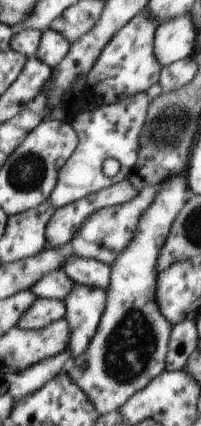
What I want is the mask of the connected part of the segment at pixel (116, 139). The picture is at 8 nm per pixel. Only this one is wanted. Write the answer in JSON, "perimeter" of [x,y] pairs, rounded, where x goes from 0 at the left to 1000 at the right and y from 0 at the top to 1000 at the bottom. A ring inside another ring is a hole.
{"perimeter":[[[682,216],[672,223],[592,237],[522,244],[413,265],[383,265],[358,284],[363,303],[388,322],[373,354],[323,376],[289,406],[279,437],[239,467],[274,488],[363,477],[428,458],[612,425],[652,406],[682,383],[692,319],[731,282],[746,228],[731,216]],[[557,369],[597,380],[597,399],[562,415],[532,415],[502,399],[522,373]]]}

